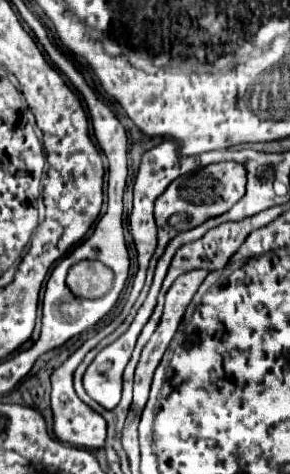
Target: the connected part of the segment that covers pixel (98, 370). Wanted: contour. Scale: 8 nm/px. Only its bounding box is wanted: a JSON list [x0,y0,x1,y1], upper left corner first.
[83,301,149,409]

